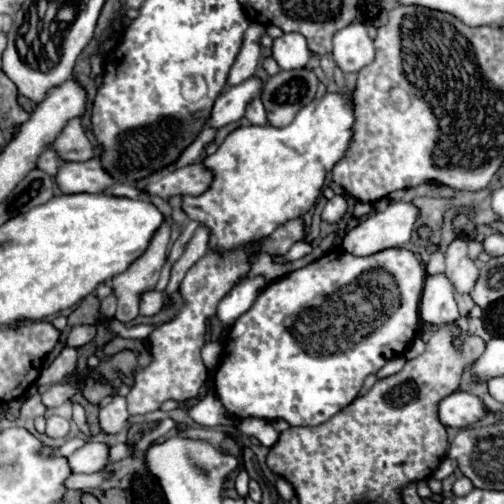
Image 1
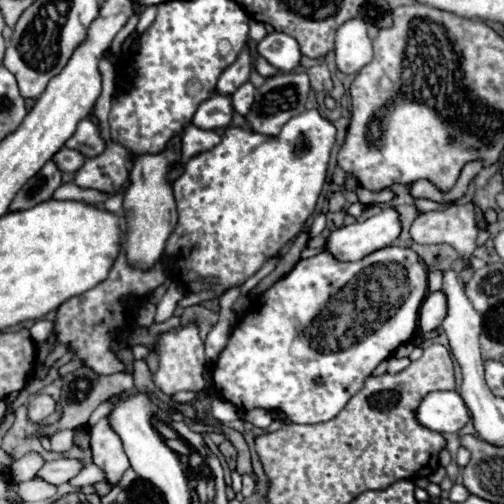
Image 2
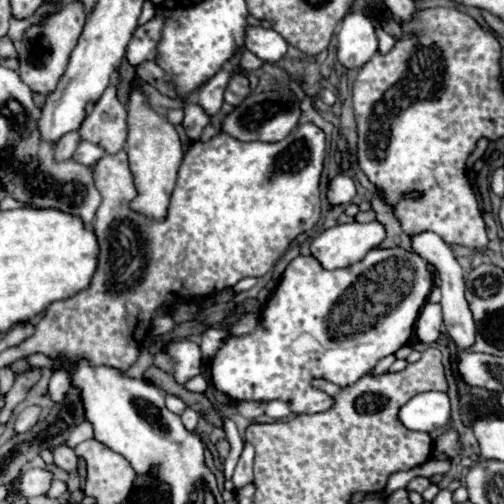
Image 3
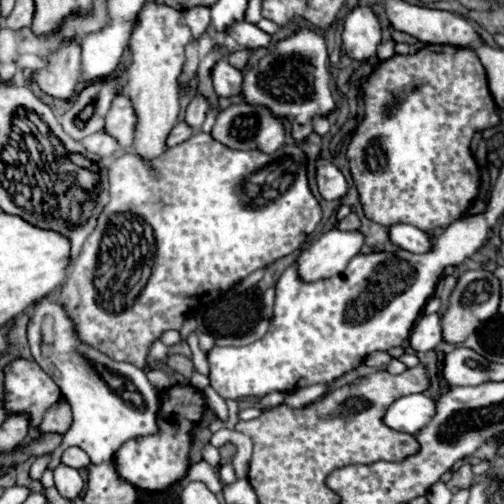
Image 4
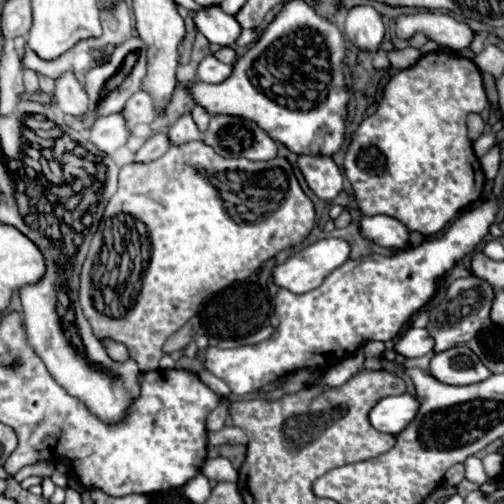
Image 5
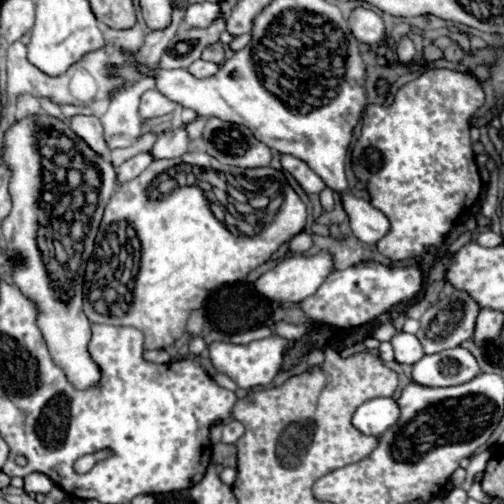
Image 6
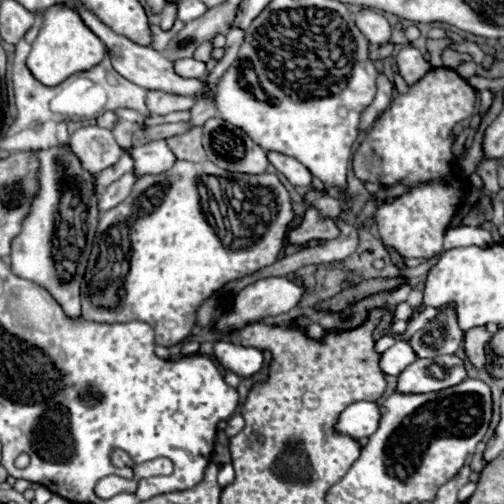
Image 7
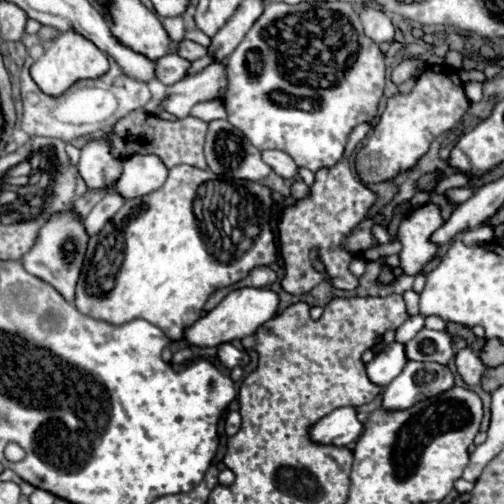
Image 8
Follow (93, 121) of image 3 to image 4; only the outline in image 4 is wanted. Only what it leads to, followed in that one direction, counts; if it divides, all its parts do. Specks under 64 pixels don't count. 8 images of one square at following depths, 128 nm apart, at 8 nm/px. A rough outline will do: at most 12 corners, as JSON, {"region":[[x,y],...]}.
{"region":[[116,96],[104,128],[132,148],[136,116],[128,96]]}

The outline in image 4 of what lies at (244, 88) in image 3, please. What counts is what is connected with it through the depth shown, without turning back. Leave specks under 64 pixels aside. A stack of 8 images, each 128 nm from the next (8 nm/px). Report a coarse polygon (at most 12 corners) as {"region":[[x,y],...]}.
{"region":[[226,60],[212,68],[218,96],[238,96],[242,72]]}

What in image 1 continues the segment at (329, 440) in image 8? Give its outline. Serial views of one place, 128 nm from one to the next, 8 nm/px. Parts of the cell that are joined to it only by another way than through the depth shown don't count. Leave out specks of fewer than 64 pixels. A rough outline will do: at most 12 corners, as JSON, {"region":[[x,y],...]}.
{"region":[[452,392],[438,404],[446,428],[468,428],[484,416],[482,400]]}

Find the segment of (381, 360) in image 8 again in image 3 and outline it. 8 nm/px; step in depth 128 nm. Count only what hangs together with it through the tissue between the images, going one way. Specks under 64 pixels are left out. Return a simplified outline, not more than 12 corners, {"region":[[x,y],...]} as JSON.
{"region":[[426,302],[416,322],[422,344],[434,344],[442,330],[440,304]]}

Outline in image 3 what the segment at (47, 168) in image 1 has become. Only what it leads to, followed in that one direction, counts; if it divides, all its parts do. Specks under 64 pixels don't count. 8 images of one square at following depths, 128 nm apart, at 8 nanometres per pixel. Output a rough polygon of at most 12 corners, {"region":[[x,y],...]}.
{"region":[[86,142],[78,146],[74,158],[90,166],[104,154],[98,144]]}

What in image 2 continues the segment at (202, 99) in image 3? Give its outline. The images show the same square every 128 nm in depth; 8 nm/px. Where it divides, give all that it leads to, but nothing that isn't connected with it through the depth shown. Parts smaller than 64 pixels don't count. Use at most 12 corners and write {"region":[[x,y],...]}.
{"region":[[248,48],[218,78],[216,94],[230,96],[250,78]]}

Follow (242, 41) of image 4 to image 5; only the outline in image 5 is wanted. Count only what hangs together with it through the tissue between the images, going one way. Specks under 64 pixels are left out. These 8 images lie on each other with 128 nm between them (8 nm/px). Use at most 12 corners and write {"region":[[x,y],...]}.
{"region":[[220,6],[194,12],[200,34],[230,46],[242,30]]}

